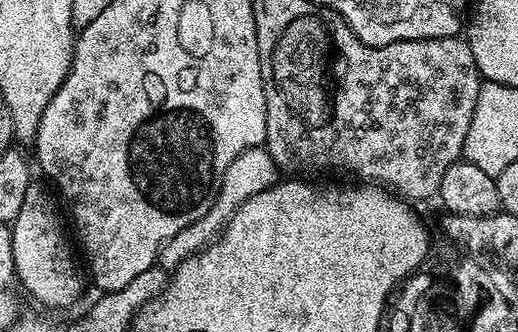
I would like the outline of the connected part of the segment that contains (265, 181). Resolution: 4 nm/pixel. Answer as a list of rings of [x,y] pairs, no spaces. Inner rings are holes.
[[[266,146],[250,147],[245,153],[238,155],[233,161],[233,165],[229,165],[229,169],[225,169],[219,192],[213,201],[213,209],[209,209],[209,213],[205,213],[205,217],[197,217],[197,221],[193,221],[193,225],[181,229],[181,233],[177,233],[177,237],[169,237],[166,245],[159,250],[158,266],[170,273],[175,268],[180,267],[190,255],[195,255],[198,251],[215,242],[231,219],[231,215],[237,213],[237,209],[241,205],[245,205],[245,201],[249,201],[249,197],[257,197],[257,193],[274,185],[280,175],[281,172],[275,166]]]

